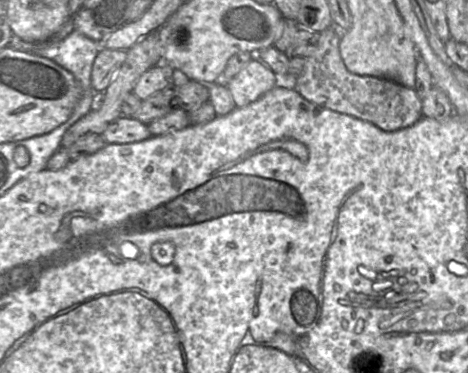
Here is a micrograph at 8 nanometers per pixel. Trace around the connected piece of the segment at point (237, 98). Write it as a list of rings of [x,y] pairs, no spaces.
[[[254,57],[227,84],[236,107],[257,100],[279,83],[279,78],[258,58]]]

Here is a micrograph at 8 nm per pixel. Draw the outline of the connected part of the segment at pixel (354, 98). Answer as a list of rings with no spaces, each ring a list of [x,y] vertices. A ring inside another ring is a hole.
[[[333,25],[320,32],[315,51],[304,58],[305,66],[302,73],[290,83],[294,90],[310,102],[368,121],[384,131],[396,131],[416,123],[422,117],[422,100],[415,90],[390,79],[361,76],[348,71],[339,52],[340,36],[341,31]]]

